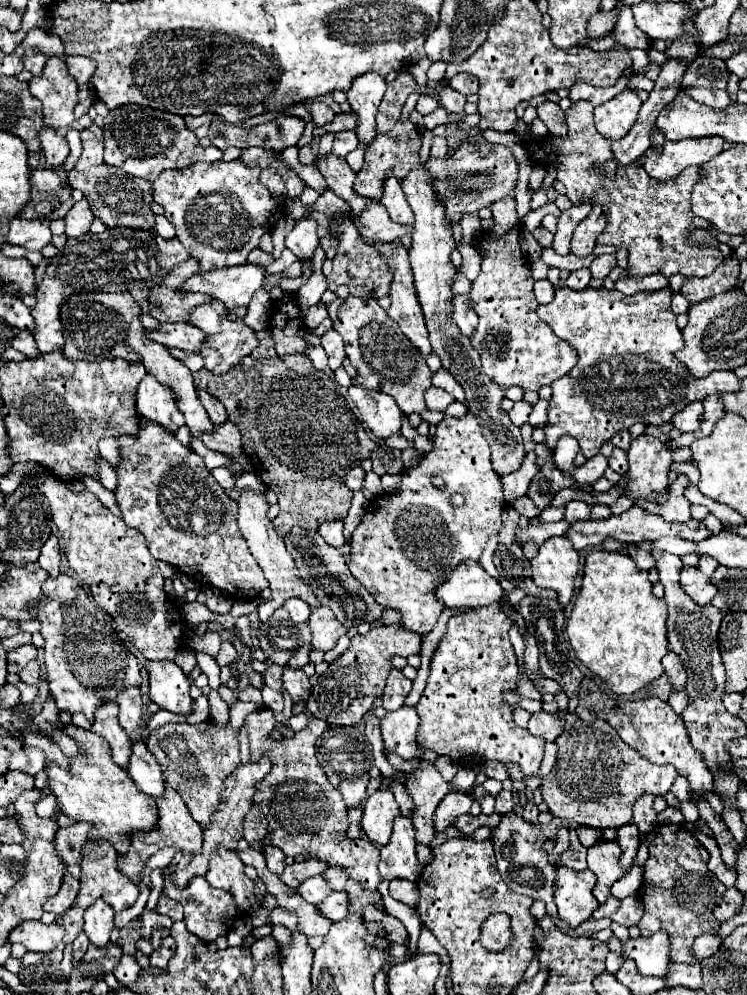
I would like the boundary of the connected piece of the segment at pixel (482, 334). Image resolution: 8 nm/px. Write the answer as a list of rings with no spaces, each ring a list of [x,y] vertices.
[[[504,196],[502,200],[494,202],[490,206],[492,214],[494,214],[494,228],[490,232],[484,232],[480,244],[478,244],[478,250],[482,254],[482,272],[480,276],[472,282],[472,302],[476,304],[476,314],[480,316],[480,324],[476,326],[474,334],[472,334],[472,346],[476,350],[480,350],[480,360],[482,360],[482,368],[486,372],[486,376],[498,384],[502,390],[508,390],[512,386],[520,386],[524,392],[528,390],[538,390],[540,386],[546,386],[546,384],[552,384],[554,380],[566,376],[572,366],[576,366],[578,362],[578,354],[576,350],[560,340],[552,330],[550,326],[538,318],[536,314],[536,308],[538,308],[538,302],[534,298],[534,278],[530,276],[530,266],[520,250],[520,224],[518,224],[518,218],[516,218],[516,200],[512,196]]]

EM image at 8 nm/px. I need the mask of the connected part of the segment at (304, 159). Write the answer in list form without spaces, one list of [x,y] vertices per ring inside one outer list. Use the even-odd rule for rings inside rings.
[[[312,138],[310,144],[306,144],[306,146],[300,148],[298,160],[300,160],[302,164],[314,164],[316,156],[318,156],[318,138]]]

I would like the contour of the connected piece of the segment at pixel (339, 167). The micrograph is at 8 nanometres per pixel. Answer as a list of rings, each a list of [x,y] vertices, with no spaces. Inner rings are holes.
[[[334,154],[322,156],[318,160],[318,170],[326,178],[328,188],[332,192],[336,192],[338,196],[342,196],[350,204],[352,216],[360,214],[360,210],[364,210],[364,206],[368,204],[368,198],[362,198],[362,196],[354,194],[354,190],[352,190],[352,178],[356,178],[356,172],[348,166],[348,162],[344,158],[334,156]]]

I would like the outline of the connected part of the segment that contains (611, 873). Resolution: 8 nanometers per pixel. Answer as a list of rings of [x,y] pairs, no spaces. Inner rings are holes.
[[[598,842],[592,848],[588,848],[588,868],[596,874],[596,886],[594,896],[600,904],[604,904],[610,896],[610,888],[616,880],[622,878],[624,868],[620,864],[622,850],[616,846],[616,842]]]

